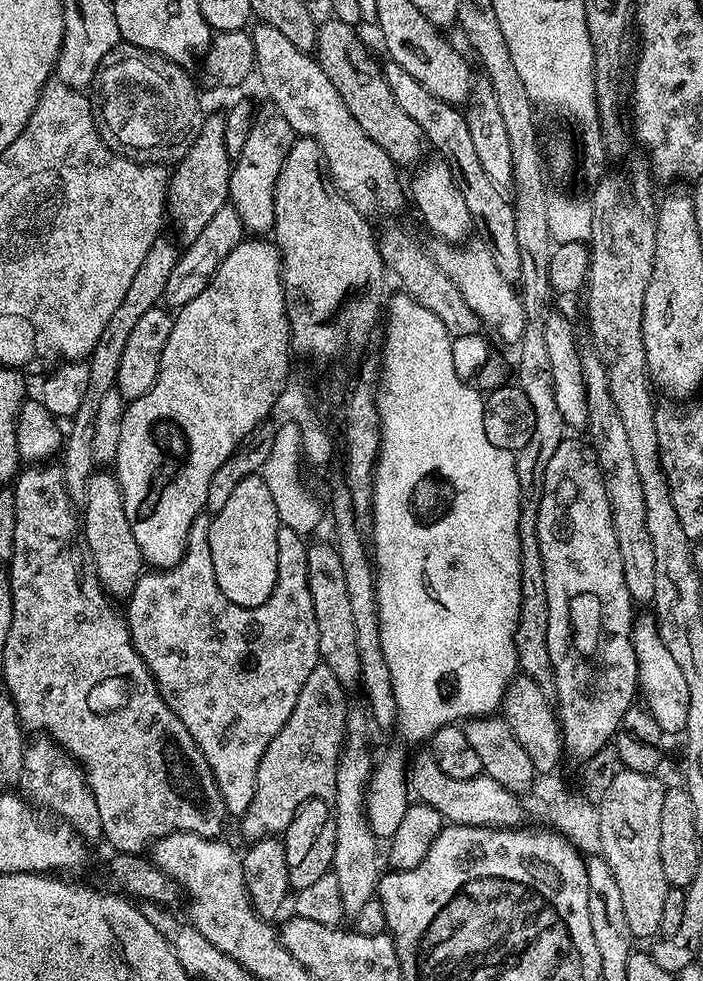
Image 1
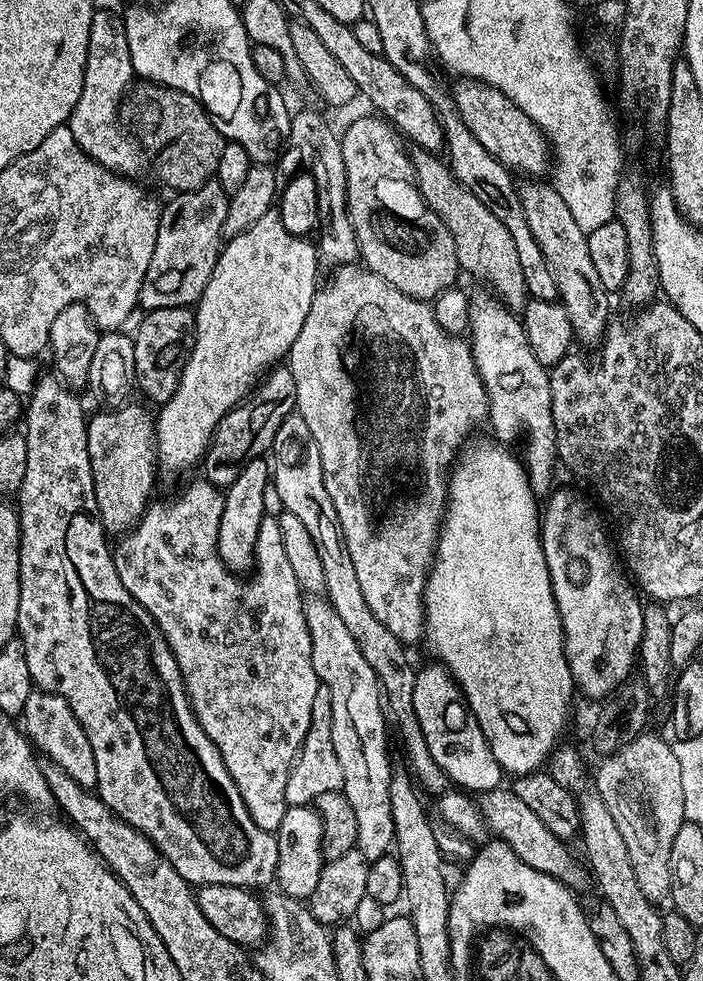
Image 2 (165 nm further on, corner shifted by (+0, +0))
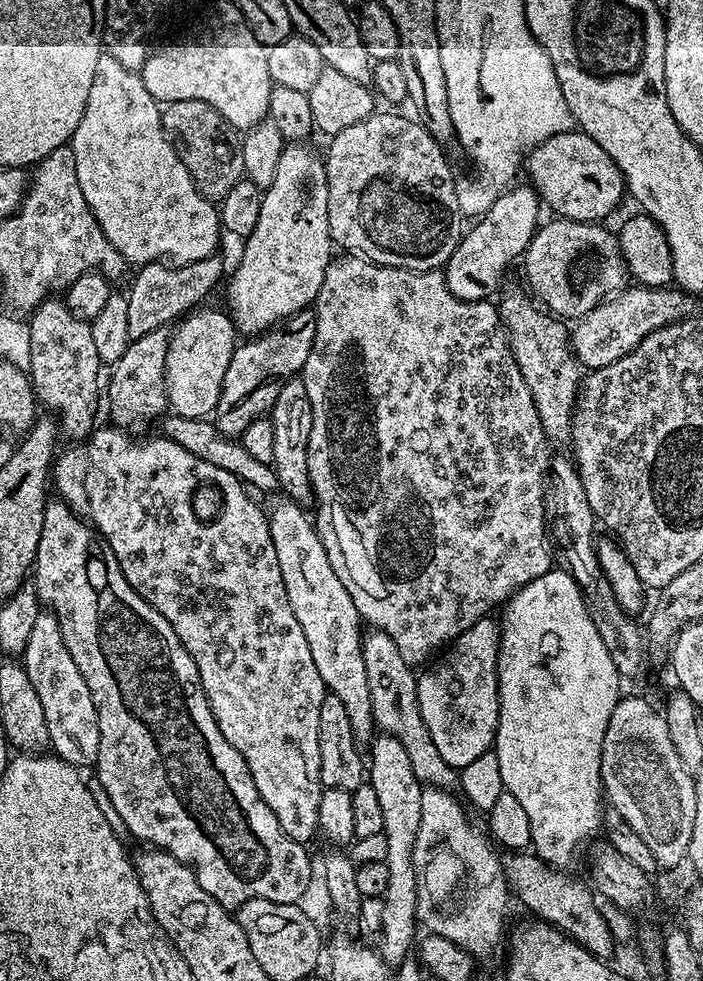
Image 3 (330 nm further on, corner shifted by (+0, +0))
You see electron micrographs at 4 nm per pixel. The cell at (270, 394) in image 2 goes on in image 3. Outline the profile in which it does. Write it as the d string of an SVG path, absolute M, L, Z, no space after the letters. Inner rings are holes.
M307 307L259 336L237 343L230 366L226 368L226 378L222 380L222 394L214 413L214 423L221 436L238 438L250 422L271 413L282 388L303 373L306 358L310 358L310 346L314 346L315 329L315 311Z

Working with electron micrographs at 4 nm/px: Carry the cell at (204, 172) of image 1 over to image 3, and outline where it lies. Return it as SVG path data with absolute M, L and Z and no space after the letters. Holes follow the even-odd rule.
M213 254L205 260L173 266L168 262L145 264L139 269L132 289L126 292L130 306L130 334L133 338L142 334L150 334L150 330L158 330L173 322L179 321L185 314L203 302L212 287L225 275L224 264L219 255Z

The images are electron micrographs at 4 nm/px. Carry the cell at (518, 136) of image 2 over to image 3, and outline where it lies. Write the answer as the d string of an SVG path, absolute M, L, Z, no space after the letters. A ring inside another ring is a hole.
M579 130L554 134L546 138L544 144L538 145L527 153L526 172L527 168L528 176L532 179L529 180L531 187L536 189L536 195L547 207L549 204L556 211L553 213L557 217L565 220L577 220L587 224L607 221L607 216L619 206L620 199L625 199L626 196L624 175L620 173L610 154L606 154L606 150L602 150L602 146L594 142L594 138L590 138L585 132Z

